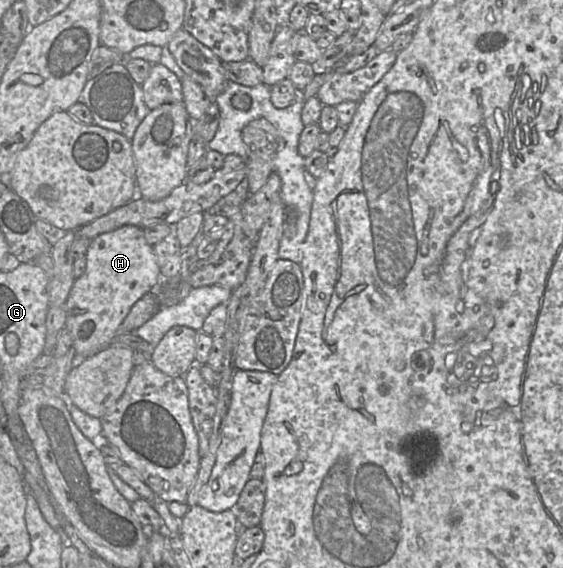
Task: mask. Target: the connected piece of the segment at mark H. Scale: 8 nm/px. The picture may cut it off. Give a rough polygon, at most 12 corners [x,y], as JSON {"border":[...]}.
{"border":[[144,228],[93,238],[64,328],[78,359],[109,346],[159,288]]}

